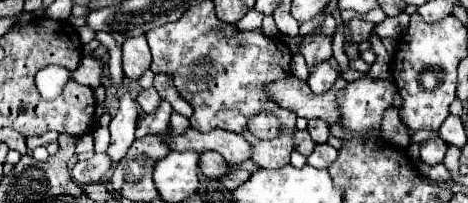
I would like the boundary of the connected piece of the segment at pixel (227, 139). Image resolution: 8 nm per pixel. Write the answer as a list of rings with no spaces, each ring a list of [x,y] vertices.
[[[187,129],[185,135],[171,135],[167,143],[173,147],[173,151],[217,151],[225,157],[227,163],[239,165],[243,161],[251,159],[251,143],[237,133],[229,133],[225,129],[213,129],[209,133],[201,133],[195,129]]]

